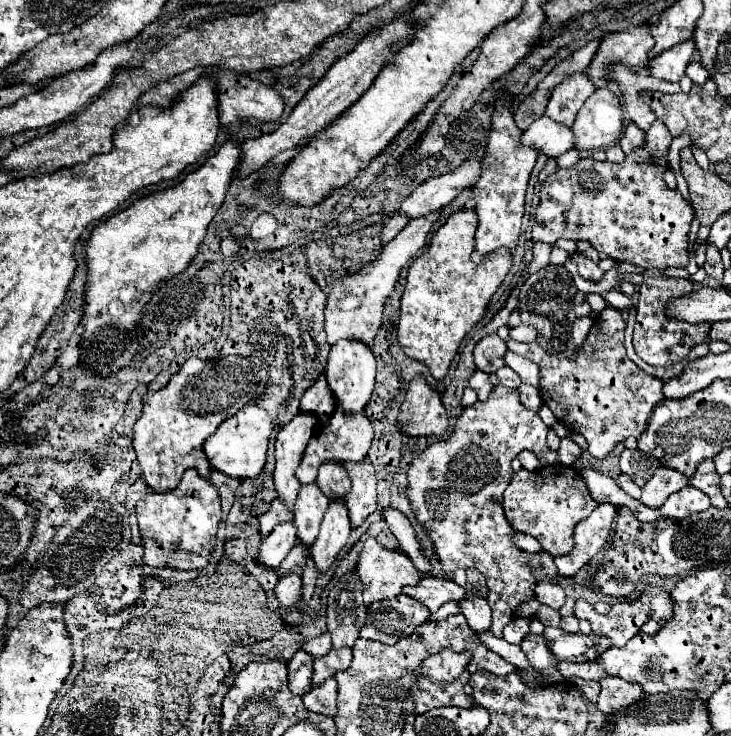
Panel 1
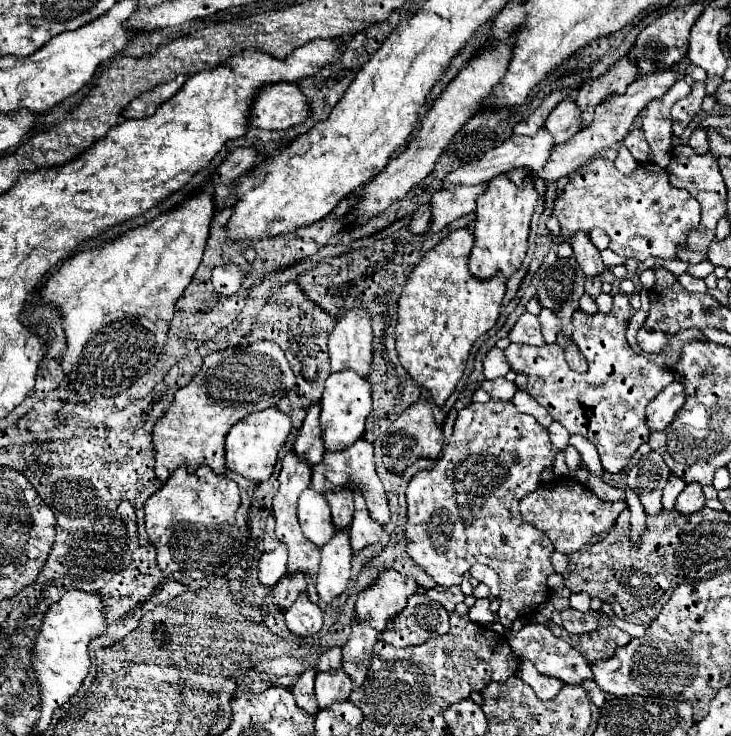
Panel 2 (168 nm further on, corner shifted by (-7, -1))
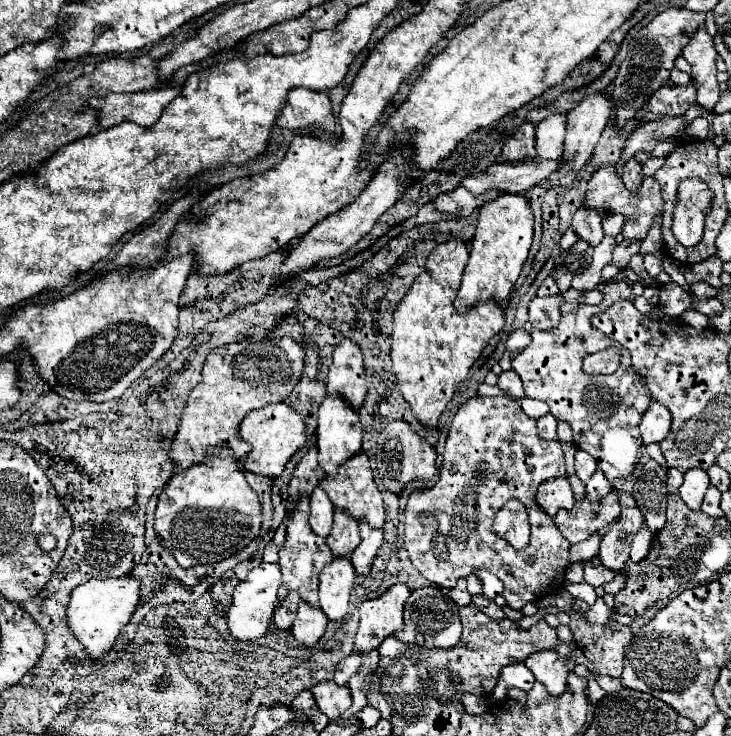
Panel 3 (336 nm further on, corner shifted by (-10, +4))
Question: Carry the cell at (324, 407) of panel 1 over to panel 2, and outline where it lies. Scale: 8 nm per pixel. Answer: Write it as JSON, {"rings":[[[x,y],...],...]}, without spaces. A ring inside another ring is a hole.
{"rings":[[[315,402],[307,410],[307,416],[303,420],[303,426],[299,428],[299,434],[297,434],[297,440],[295,440],[295,446],[293,446],[293,450],[299,456],[307,458],[307,462],[311,466],[321,462],[321,458],[325,454],[325,444],[323,444],[323,438],[321,438],[319,416],[321,416],[321,406],[319,406],[319,402]]]}

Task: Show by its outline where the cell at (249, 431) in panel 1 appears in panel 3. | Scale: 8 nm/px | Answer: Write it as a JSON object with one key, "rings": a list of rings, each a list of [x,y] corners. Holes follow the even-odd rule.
{"rings":[[[286,403],[266,405],[264,409],[256,409],[248,413],[248,417],[240,425],[240,437],[252,445],[252,451],[244,459],[244,469],[264,477],[282,475],[286,463],[306,445],[306,425],[300,413],[296,413]]]}

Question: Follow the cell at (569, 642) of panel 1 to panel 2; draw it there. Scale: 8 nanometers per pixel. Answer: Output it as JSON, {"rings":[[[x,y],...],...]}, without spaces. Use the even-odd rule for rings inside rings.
{"rings":[[[597,628],[591,634],[571,636],[569,644],[577,652],[581,652],[587,662],[595,662],[595,660],[613,656],[615,648],[625,646],[629,640],[631,636],[619,628]]]}

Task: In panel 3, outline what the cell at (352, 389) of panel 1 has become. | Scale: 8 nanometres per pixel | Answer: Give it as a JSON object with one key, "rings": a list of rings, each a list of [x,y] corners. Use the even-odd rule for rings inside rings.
{"rings":[[[330,395],[324,399],[324,403],[318,409],[318,429],[316,429],[316,447],[318,447],[318,461],[320,467],[328,477],[336,477],[338,467],[348,461],[350,457],[360,453],[362,447],[362,427],[360,417],[354,409],[348,409],[348,403],[344,403],[340,397]]]}

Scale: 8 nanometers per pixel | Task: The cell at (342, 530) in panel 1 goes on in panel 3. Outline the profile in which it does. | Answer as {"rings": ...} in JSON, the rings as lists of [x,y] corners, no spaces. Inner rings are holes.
{"rings":[[[334,557],[320,573],[320,609],[330,621],[342,621],[354,587],[354,569],[348,557]]]}

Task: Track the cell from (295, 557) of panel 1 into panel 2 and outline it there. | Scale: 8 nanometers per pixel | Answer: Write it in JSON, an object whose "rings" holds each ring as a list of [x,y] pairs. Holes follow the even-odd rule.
{"rings":[[[295,572],[295,574],[285,574],[273,588],[273,598],[275,598],[275,604],[279,608],[289,608],[299,592],[307,590],[307,580],[305,580],[305,574],[303,572]]]}

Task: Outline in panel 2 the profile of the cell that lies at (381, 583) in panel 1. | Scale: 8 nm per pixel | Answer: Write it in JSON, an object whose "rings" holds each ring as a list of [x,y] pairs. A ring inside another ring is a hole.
{"rings":[[[383,570],[377,580],[357,594],[355,612],[375,630],[385,630],[389,618],[401,612],[407,598],[417,592],[417,582],[397,570]]]}

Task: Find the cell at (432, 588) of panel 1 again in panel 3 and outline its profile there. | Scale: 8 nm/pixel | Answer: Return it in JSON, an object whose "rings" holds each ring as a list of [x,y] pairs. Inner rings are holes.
{"rings":[[[460,579],[458,581],[458,585],[452,589],[452,599],[460,605],[460,607],[466,607],[466,605],[470,605],[470,601],[472,601],[472,595],[468,593],[468,589],[466,589],[466,579]]]}

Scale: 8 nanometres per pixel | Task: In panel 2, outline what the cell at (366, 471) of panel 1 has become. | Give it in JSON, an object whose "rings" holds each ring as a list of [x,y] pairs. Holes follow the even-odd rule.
{"rings":[[[357,488],[355,492],[355,516],[349,528],[349,536],[351,536],[351,546],[353,552],[363,550],[369,544],[379,542],[381,534],[383,534],[383,526],[371,518],[367,506],[365,506],[365,494]]]}

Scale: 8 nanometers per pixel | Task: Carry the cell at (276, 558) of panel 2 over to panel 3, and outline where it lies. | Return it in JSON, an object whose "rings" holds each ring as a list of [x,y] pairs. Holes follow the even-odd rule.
{"rings":[[[260,563],[256,569],[252,569],[248,573],[246,581],[236,585],[236,589],[232,593],[232,605],[226,613],[228,631],[230,631],[230,637],[234,641],[254,643],[260,637],[264,637],[264,633],[272,625],[272,615],[274,615],[274,609],[278,605],[278,599],[276,599],[278,587],[280,587],[280,569],[276,563],[272,563],[272,565]]]}

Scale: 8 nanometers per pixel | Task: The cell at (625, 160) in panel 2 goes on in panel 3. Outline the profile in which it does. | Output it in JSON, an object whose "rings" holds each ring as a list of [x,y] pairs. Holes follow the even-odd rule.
{"rings":[[[630,159],[626,165],[624,165],[624,173],[622,173],[622,181],[626,185],[628,191],[636,193],[644,181],[644,175],[642,175],[642,165],[636,161],[636,159]]]}

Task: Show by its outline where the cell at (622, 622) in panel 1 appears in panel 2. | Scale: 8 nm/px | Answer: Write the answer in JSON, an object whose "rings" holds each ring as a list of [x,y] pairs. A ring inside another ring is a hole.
{"rings":[[[586,592],[571,594],[571,608],[583,612],[583,614],[589,612],[589,602],[591,602],[591,598],[587,596]]]}

